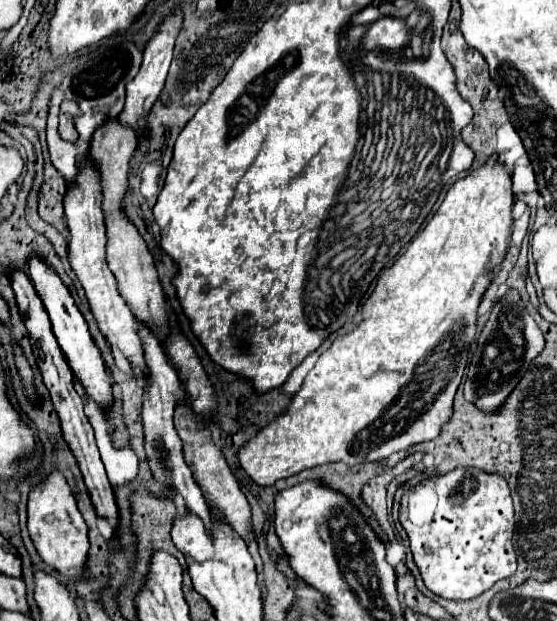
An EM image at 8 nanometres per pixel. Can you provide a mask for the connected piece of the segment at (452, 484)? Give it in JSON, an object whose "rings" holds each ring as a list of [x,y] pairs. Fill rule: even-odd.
{"rings":[[[458,467],[450,473],[422,479],[414,489],[408,489],[402,495],[400,523],[408,533],[414,563],[420,569],[424,585],[438,597],[468,601],[482,595],[494,583],[510,577],[516,571],[516,551],[512,545],[514,505],[510,487],[498,473]]]}

